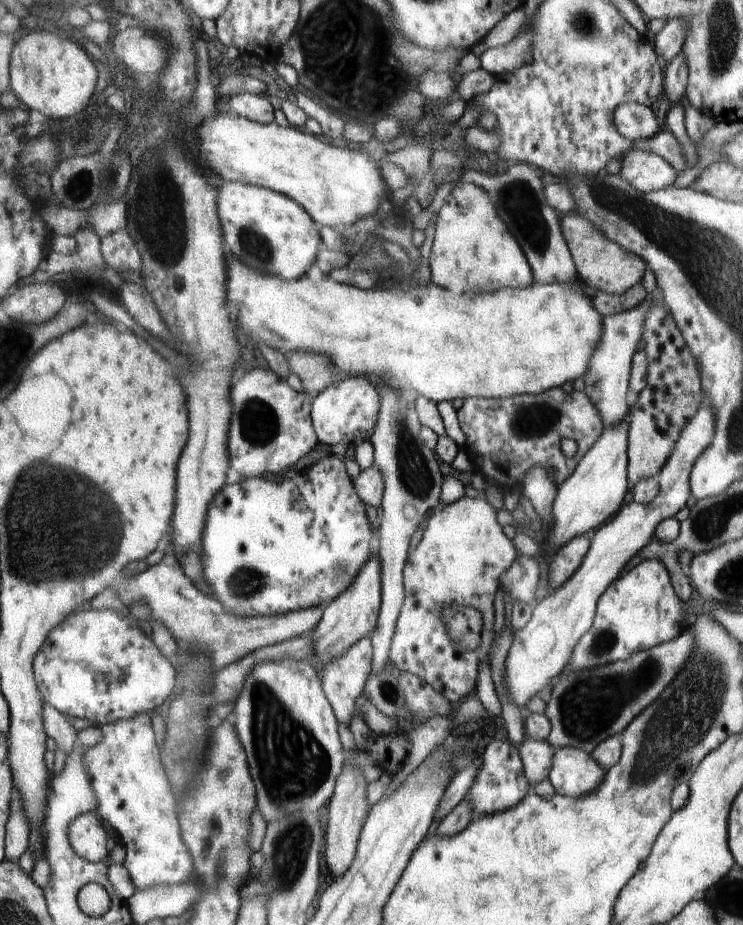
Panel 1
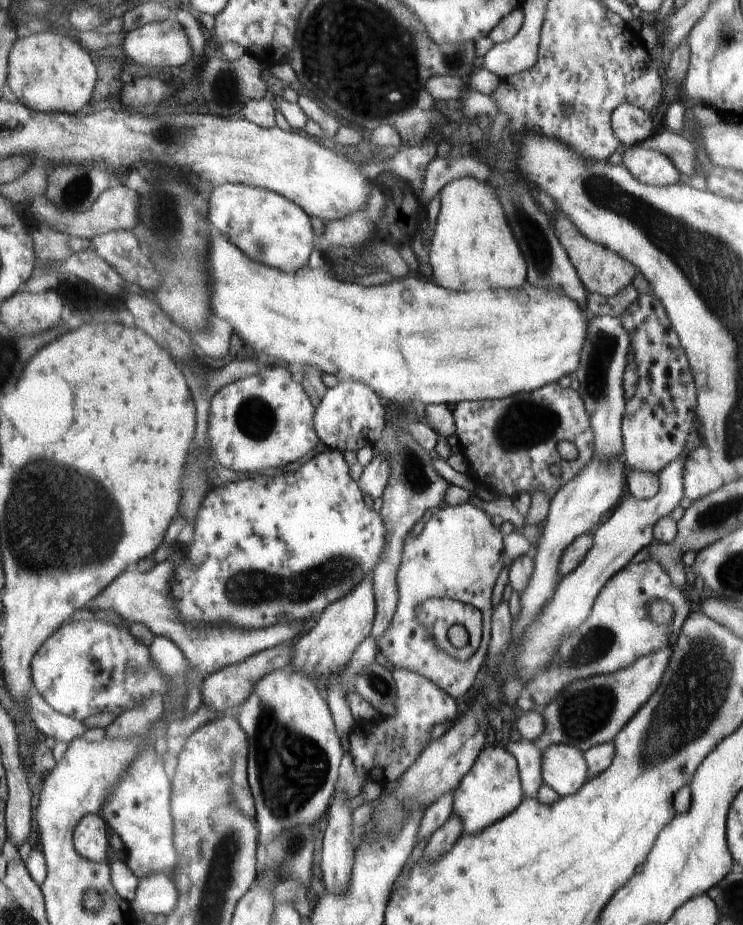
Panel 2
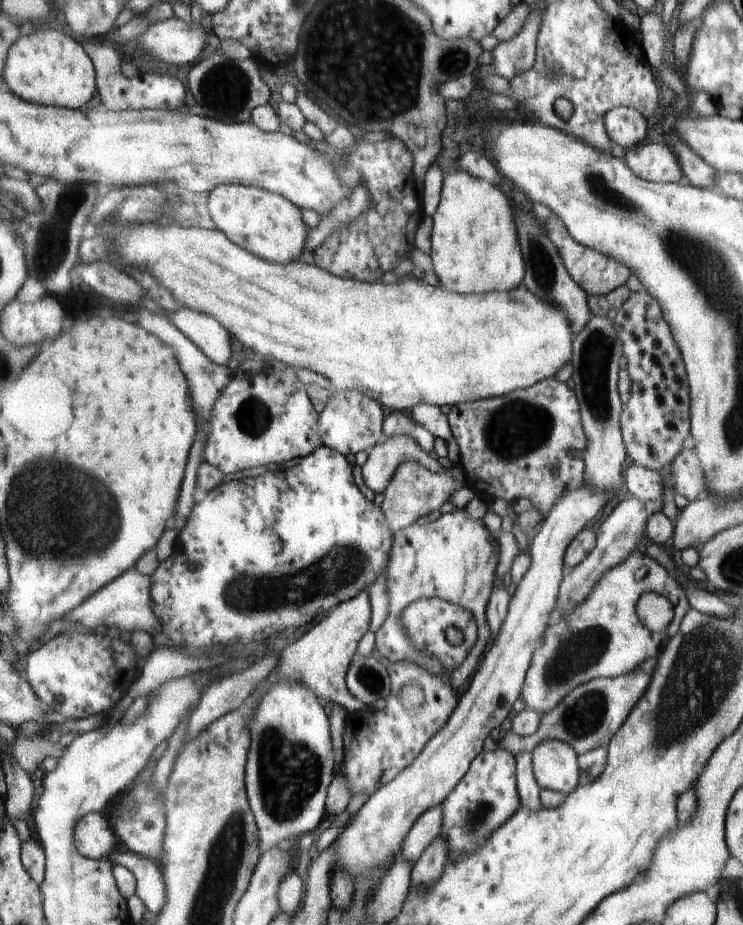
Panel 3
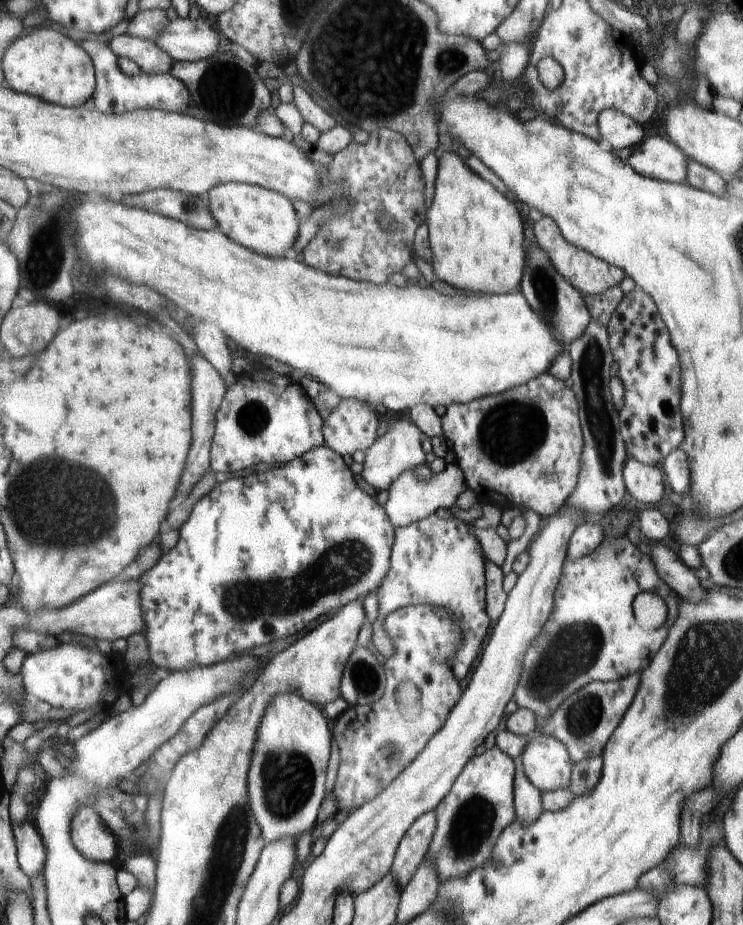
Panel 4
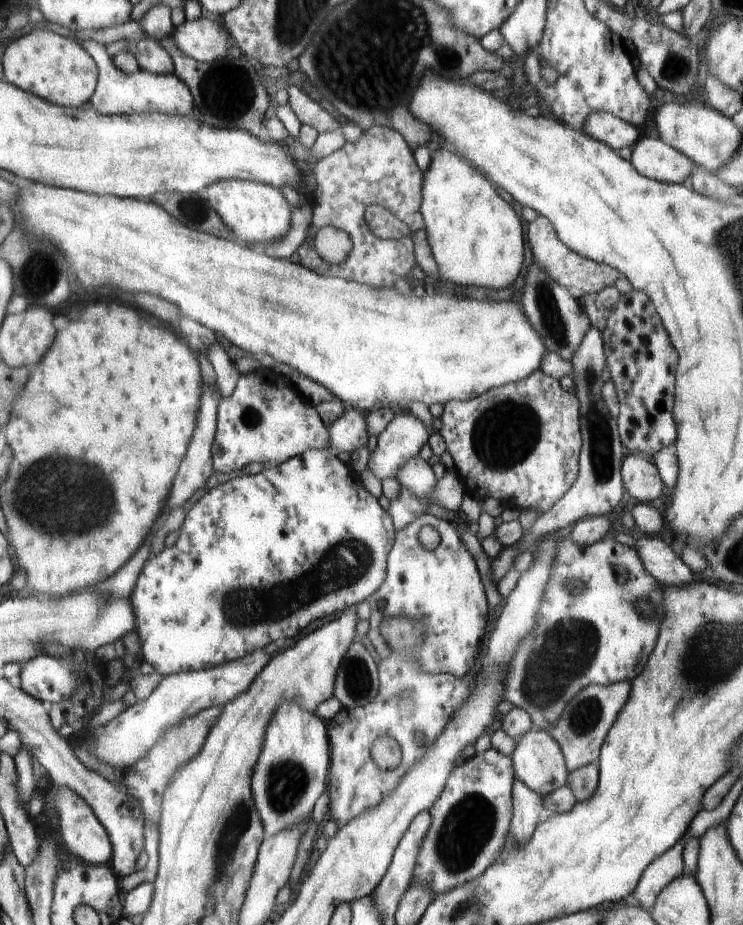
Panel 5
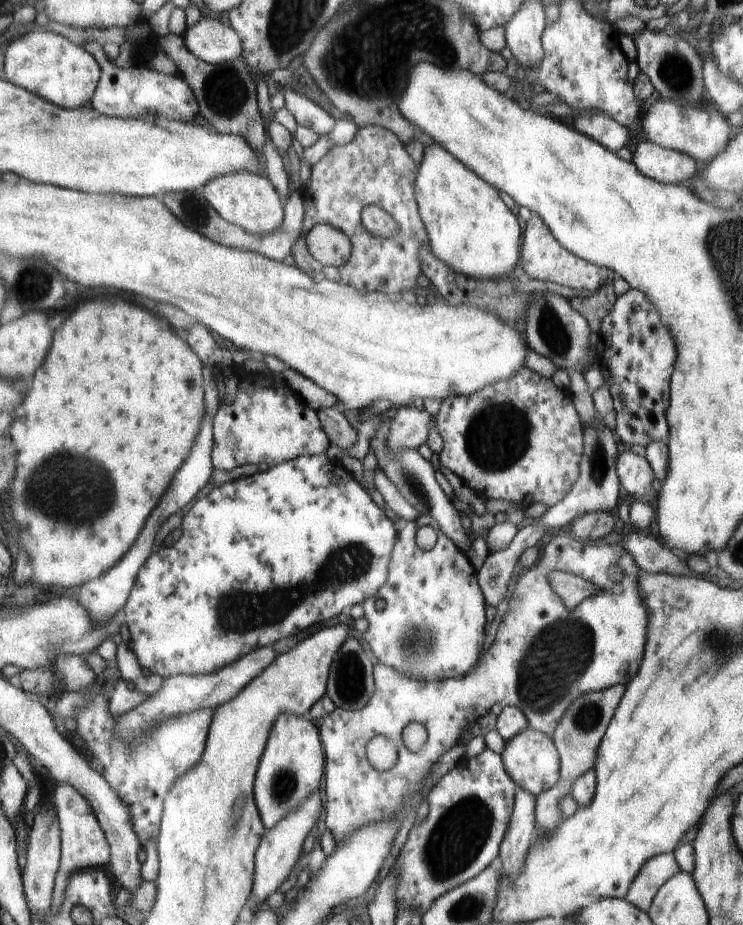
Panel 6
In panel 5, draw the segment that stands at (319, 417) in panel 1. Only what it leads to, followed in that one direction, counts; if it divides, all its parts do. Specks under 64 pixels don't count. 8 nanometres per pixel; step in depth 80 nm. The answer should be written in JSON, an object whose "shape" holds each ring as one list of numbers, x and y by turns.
{"shape":[[346,408,343,415,329,427,330,444,336,451,348,455,360,446,367,446,366,414]]}

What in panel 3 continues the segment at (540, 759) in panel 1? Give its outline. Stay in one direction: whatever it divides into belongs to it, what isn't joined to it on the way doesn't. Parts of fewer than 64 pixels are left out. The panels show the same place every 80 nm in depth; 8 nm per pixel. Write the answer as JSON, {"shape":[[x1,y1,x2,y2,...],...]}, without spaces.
{"shape":[[520,753,515,756,516,759,516,780,518,796,521,808,535,811,542,807,539,798,540,786,536,782,533,773,531,754]]}

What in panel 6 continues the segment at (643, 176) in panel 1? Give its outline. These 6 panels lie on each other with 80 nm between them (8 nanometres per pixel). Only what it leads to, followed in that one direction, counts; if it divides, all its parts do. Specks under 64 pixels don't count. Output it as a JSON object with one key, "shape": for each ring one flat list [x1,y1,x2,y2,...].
{"shape":[[642,140,633,153,634,166,644,175,664,184,678,185,700,170,691,156]]}

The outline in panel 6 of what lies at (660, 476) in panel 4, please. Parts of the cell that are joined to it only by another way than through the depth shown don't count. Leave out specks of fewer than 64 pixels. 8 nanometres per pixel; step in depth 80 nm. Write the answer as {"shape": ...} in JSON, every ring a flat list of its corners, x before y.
{"shape":[[630,449,616,457,616,472,622,488,637,498,653,488,655,474,650,463,645,456,635,454]]}

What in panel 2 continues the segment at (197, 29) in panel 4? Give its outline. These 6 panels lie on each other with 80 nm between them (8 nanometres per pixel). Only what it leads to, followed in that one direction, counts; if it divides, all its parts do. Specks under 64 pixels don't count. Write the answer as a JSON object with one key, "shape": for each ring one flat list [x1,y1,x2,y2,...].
{"shape":[[174,17,163,21,148,23,128,31,123,36,121,47,124,54,128,54,136,64,148,68,168,68,168,66,182,66,188,60,195,61,195,55,182,25]]}

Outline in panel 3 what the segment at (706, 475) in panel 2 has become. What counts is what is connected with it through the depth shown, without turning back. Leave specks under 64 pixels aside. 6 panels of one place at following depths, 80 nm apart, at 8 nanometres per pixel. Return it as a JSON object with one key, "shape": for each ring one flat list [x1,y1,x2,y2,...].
{"shape":[[688,437,680,452,668,466,676,494,689,500,695,499,700,491,707,490,707,483,695,455,693,438]]}

